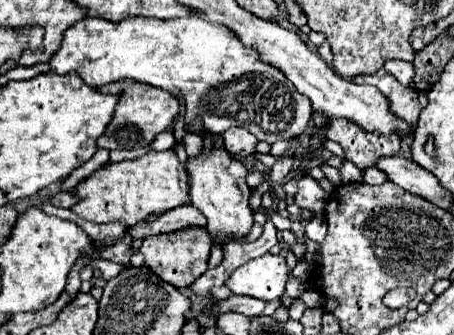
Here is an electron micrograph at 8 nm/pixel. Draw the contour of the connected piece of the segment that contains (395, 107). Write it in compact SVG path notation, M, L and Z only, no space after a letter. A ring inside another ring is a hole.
M380 69L374 75L360 75L354 77L356 83L372 83L380 93L384 93L390 101L390 109L402 117L404 121L408 121L410 125L416 125L416 119L422 111L420 103L418 103L418 91L412 87L404 87L400 85L396 79L392 79L392 75L388 75L384 69Z

